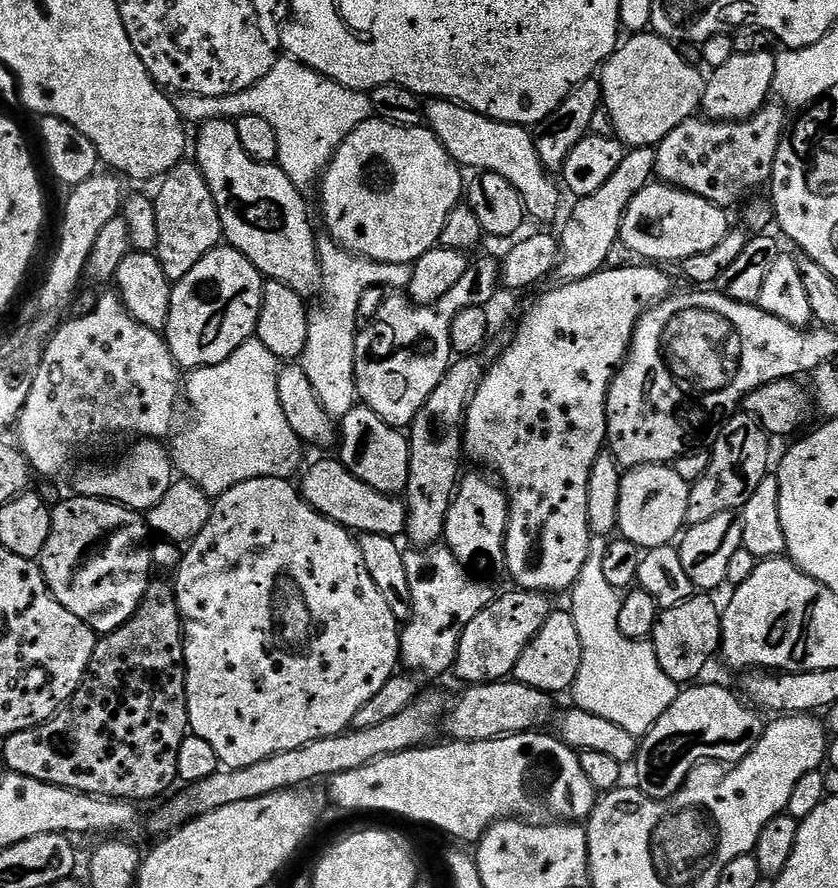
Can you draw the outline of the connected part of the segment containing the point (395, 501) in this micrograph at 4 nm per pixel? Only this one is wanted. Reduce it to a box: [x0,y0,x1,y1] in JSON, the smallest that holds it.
[302,459,408,538]

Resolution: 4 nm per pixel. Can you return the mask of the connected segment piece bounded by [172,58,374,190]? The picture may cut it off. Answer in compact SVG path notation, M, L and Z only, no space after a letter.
M281 58L254 86L238 90L238 94L225 96L203 96L178 92L172 96L174 110L188 126L199 126L207 120L231 120L235 122L243 116L261 116L274 126L278 138L278 154L275 163L301 190L315 185L324 175L325 168L332 161L332 155L342 146L342 142L362 122L373 119L372 97L367 91L347 88L305 64L291 58Z

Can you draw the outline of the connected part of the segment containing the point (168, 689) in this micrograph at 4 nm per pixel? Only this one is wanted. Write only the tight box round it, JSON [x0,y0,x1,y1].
[3,579,189,800]

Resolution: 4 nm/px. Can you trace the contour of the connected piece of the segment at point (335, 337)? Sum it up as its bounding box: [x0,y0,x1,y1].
[299,238,412,418]

